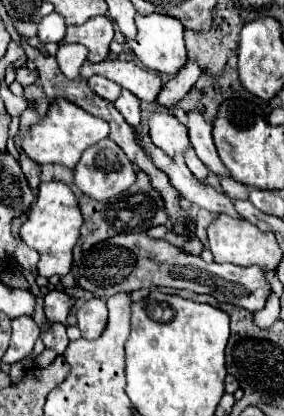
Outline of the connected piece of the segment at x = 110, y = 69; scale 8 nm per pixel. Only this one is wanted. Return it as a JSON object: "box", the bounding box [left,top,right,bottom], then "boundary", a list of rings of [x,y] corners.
{"box":[80,60,162,102],"boundary":[[[102,60],[98,64],[84,62],[80,68],[80,76],[88,80],[94,74],[106,76],[144,102],[154,102],[162,88],[160,76],[156,72],[150,72],[130,60]]]}

